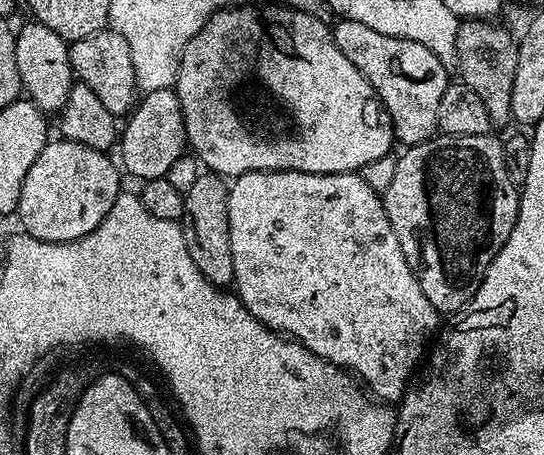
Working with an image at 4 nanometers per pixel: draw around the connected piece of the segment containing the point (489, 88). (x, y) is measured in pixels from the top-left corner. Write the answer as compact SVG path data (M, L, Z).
M467 19L457 29L457 63L461 67L460 82L475 89L483 100L483 106L491 117L493 127L510 126L511 91L515 89L517 68L517 43L501 27L492 27L492 22L483 19Z

